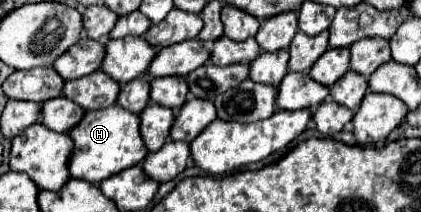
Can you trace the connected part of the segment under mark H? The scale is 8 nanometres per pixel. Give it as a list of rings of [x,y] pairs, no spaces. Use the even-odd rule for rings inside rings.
[[[119,104],[105,110],[85,112],[83,120],[69,130],[69,136],[73,138],[73,152],[69,158],[71,176],[99,184],[101,180],[143,162],[147,148],[139,134],[139,122],[137,114],[121,108]]]

